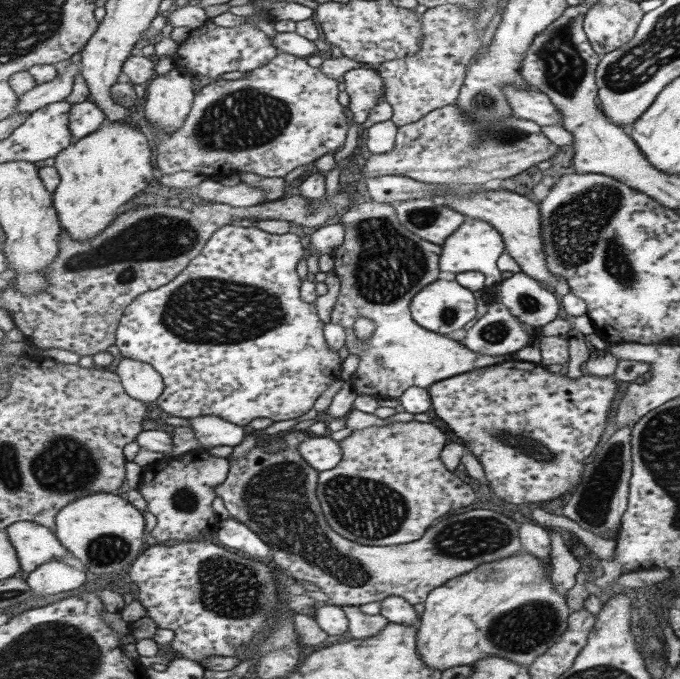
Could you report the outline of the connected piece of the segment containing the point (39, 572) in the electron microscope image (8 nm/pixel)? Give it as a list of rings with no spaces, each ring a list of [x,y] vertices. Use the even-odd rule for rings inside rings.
[[[53,559],[29,573],[27,582],[33,596],[49,596],[75,590],[87,582],[85,568],[69,560]]]

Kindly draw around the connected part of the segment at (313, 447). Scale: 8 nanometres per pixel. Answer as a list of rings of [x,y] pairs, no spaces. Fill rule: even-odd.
[[[311,435],[299,450],[311,465],[320,472],[336,468],[343,458],[343,447],[330,437]]]

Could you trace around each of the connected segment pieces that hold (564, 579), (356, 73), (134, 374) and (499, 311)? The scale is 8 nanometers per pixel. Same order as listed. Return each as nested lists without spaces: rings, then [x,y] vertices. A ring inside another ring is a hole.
[[[549,528],[551,539],[553,540],[553,550],[551,550],[551,559],[553,559],[552,578],[556,583],[557,590],[565,595],[575,584],[577,584],[577,574],[581,570],[583,562],[577,560],[569,549],[567,535]]]
[[[355,68],[347,72],[341,80],[354,124],[349,126],[345,146],[333,154],[333,159],[337,162],[351,154],[356,146],[360,127],[369,121],[369,114],[385,96],[385,79],[377,70]]]
[[[123,357],[116,373],[120,374],[125,390],[137,400],[157,402],[165,390],[163,376],[152,364]]]
[[[493,302],[488,311],[473,322],[461,341],[479,354],[513,355],[529,346],[539,334],[541,327],[523,323],[507,305]]]

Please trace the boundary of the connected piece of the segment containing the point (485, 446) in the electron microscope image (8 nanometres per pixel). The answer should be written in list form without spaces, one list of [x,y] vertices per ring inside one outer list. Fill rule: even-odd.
[[[513,358],[505,360],[505,362],[497,364],[497,366],[487,366],[487,368],[481,370],[471,370],[471,372],[465,374],[457,374],[453,378],[437,382],[436,385],[429,386],[427,389],[429,389],[431,401],[433,401],[435,414],[459,436],[466,448],[475,454],[483,467],[485,477],[495,496],[507,503],[518,505],[523,503],[555,502],[570,493],[571,490],[575,492],[581,485],[581,480],[583,480],[586,471],[585,458],[589,458],[597,450],[599,442],[603,440],[603,434],[605,434],[607,424],[611,420],[611,414],[613,414],[613,404],[615,404],[615,400],[618,400],[617,392],[621,394],[621,388],[619,388],[617,381],[613,380],[613,376],[604,377],[590,374],[581,376],[579,379],[571,379],[565,375],[549,372],[543,364]]]

